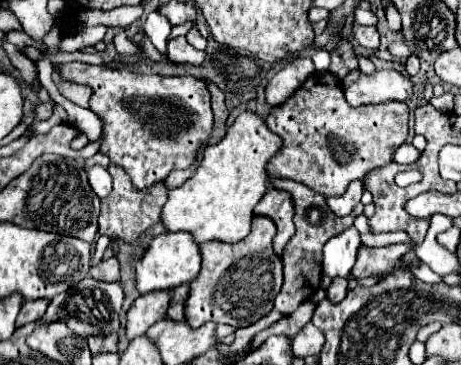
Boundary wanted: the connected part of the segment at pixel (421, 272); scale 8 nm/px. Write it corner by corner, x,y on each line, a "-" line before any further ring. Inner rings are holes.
399,261
397,263
397,267
395,269
389,269
389,273
395,273
395,271
409,271
409,273
413,273
417,279
421,279
421,281
425,281
428,284
436,284
441,281
441,277
437,275
437,273
433,273
425,263
403,263
403,261

